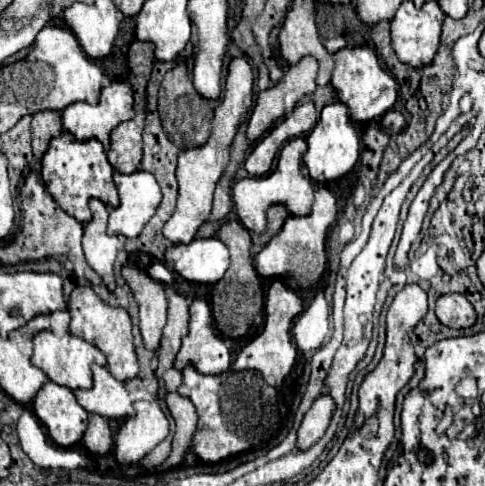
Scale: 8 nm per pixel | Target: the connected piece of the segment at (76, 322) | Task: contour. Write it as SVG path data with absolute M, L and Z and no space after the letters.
M90 286L74 288L68 300L70 332L90 344L96 344L108 360L108 370L116 380L128 380L138 376L138 358L132 346L132 322L124 308L112 308L104 304Z

